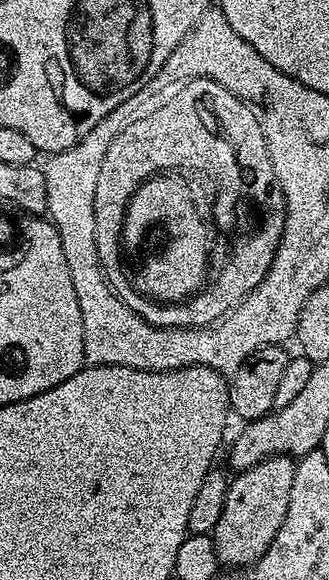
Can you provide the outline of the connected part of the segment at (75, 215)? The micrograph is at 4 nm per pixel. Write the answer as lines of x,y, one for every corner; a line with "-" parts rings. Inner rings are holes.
145,82
143,84
143,86
141,86
138,90
135,91
135,93
132,94
132,96
130,96
129,99
127,99
126,101
122,101
122,105
118,105
118,109
114,109
109,115
107,115
107,117
105,119
103,119
102,121
98,121
98,125
94,125
94,129
90,129
90,133
86,133
86,137
82,137
82,141
78,141
70,149
66,149
65,151
55,152
55,154
53,154
51,156
51,158
49,158
49,159
52,159
52,160
50,160
48,164
44,163
43,167
42,167
43,171
44,171
45,179
46,179
46,197
48,198
48,208
47,208
46,215
47,215
47,218
50,220
50,222
53,223
54,226
56,226
56,228
58,229
58,237
62,237
62,253
66,253
66,265
70,265
70,281
74,281
74,293
78,293
78,305
82,309
82,329
84,330
84,358
85,358
85,360
87,360
87,362
89,364
103,365
103,366
106,366
106,367
114,367
114,366
119,365
119,366
122,366
122,367
142,367
142,368
144,368
145,371
173,371
174,369
178,369
178,368
202,366
202,367
212,368
215,371
217,371
217,372
219,372
220,374
223,374
223,375
231,375
233,372
235,372
238,369
239,365
242,365
242,361
244,361
246,359
246,357
248,357
250,355
250,353
258,350
258,348
271,347
273,345
287,344
287,342
286,342
287,339
289,338
291,340
293,338
293,336
295,336
296,327
299,325
300,314
303,311
304,304
309,302
310,298
307,297
306,294
305,294
304,289
306,289
306,287
296,287
296,283
294,283
294,281
290,281
290,277
292,277
292,271
296,271
294,269
294,267
296,266
298,260
292,259
292,263
280,263
280,256
277,255
277,254
275,255
274,258
272,258
271,269
268,270
268,275
263,279
263,281
260,282
259,285
255,288
255,290
251,294
247,295
247,297
244,298
243,301
240,302
239,305
236,308
233,308
232,311
230,311
228,313
228,315
226,315
224,317
224,319
222,319
216,326
209,325
209,326
206,326
206,327
189,327
189,328
168,328
168,327
154,326
152,323
148,323
146,320
141,318
141,316
139,315
139,312
136,312
133,308
131,310
116,295
115,289
112,288
110,284
108,284
108,275
107,275
106,272
104,272
104,263
103,263
102,260
100,260
100,256
104,257
105,261
110,263
114,268
118,269
118,268
121,267
122,263
120,261
120,251
121,251
121,255
122,255
122,230
123,230
123,227
124,227
124,214
121,213
120,207
94,207
94,189
95,189
96,186
98,186
98,173
102,173
102,157
106,157
106,149
110,149
110,141
114,141
114,137
118,137
118,133
122,133
122,129
126,129
126,125
130,125
130,124
132,124
132,122
138,121
138,117
142,117
145,113
146,104
149,101
155,100
156,94
158,92
160,92
161,84
159,82
157,82
157,83
148,83
148,84
147,83
148,82
-
280,267
288,267
288,275
280,275

